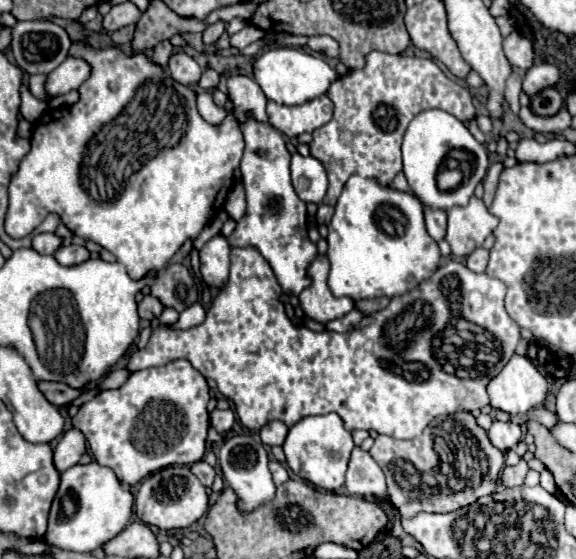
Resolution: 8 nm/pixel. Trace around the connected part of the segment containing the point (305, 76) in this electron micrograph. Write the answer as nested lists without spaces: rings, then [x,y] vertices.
[[[274,46],[274,48],[264,50],[254,62],[254,80],[262,88],[264,96],[268,100],[274,100],[276,104],[286,104],[286,106],[304,104],[324,94],[330,88],[332,80],[336,78],[338,78],[336,70],[332,70],[326,60],[312,56],[302,48]]]

